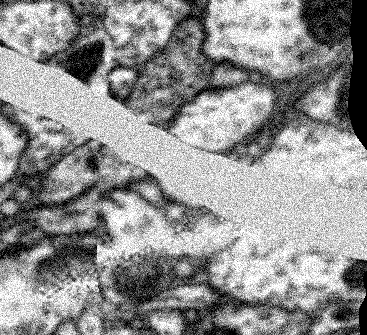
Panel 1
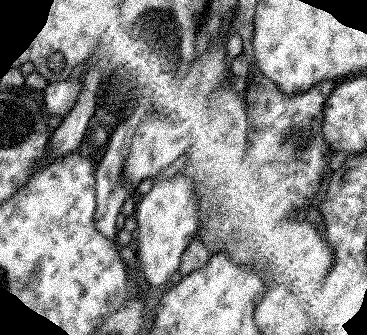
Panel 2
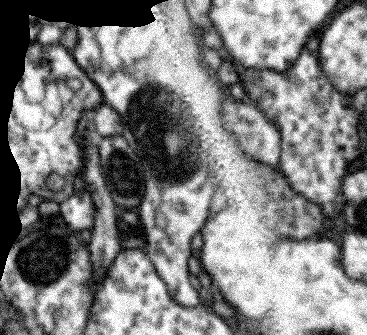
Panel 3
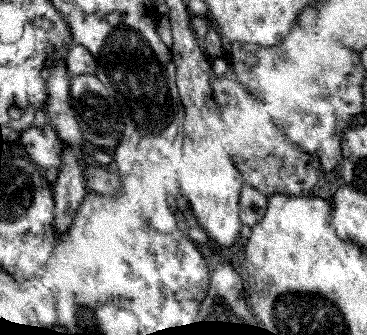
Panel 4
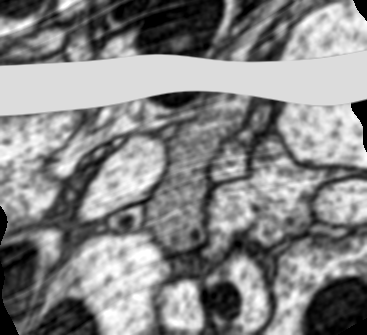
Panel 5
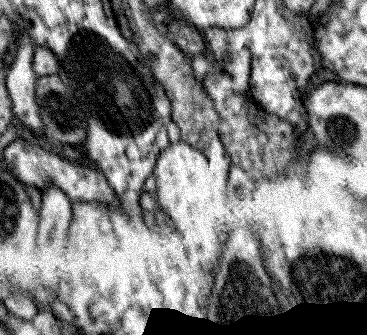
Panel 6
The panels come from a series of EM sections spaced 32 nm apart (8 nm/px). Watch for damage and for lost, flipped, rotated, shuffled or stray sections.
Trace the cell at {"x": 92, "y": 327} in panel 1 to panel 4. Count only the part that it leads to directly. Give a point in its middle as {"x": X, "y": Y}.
{"x": 80, "y": 62}

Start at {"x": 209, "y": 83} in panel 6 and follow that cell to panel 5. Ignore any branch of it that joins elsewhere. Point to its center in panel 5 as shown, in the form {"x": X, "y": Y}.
{"x": 230, "y": 166}

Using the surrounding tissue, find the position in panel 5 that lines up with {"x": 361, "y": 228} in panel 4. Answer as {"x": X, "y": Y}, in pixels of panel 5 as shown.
{"x": 174, "y": 319}

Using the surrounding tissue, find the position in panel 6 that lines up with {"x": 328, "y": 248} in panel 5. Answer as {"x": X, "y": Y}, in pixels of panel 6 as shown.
{"x": 335, "y": 17}

